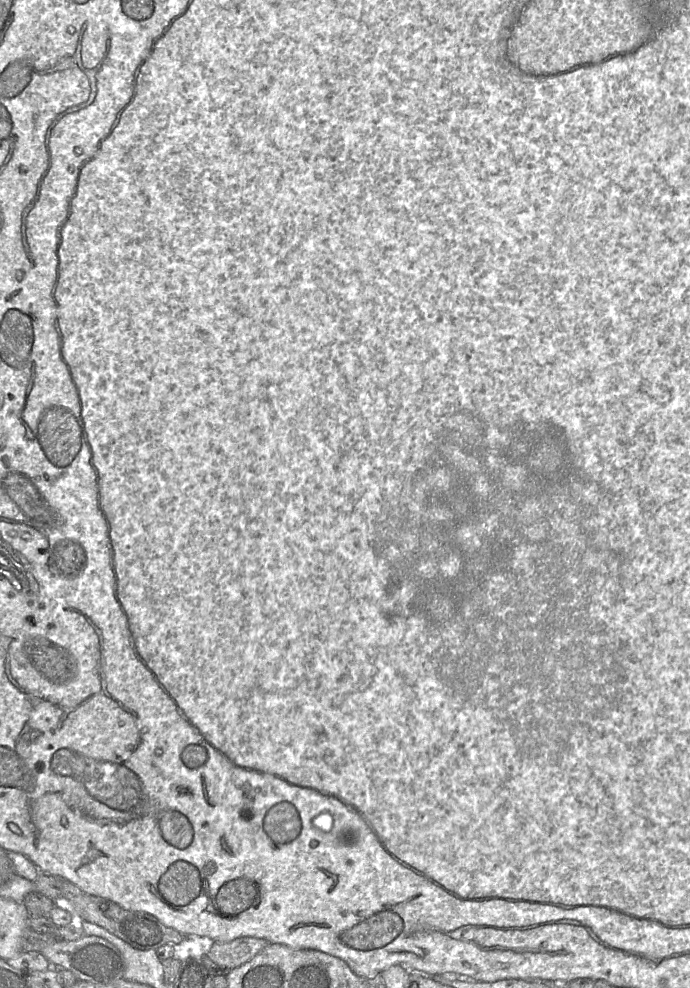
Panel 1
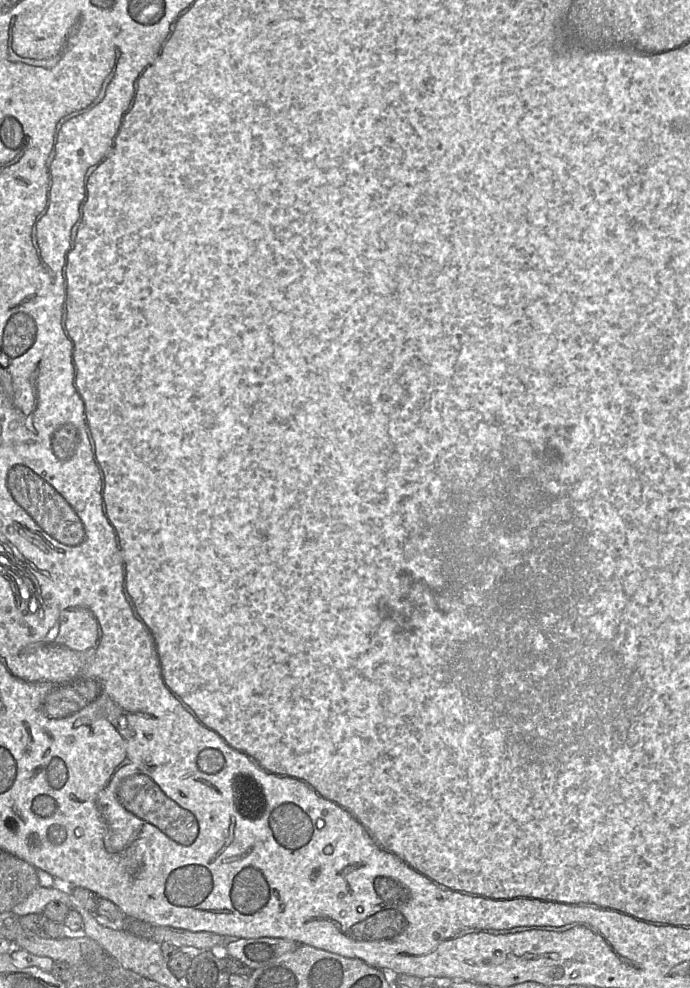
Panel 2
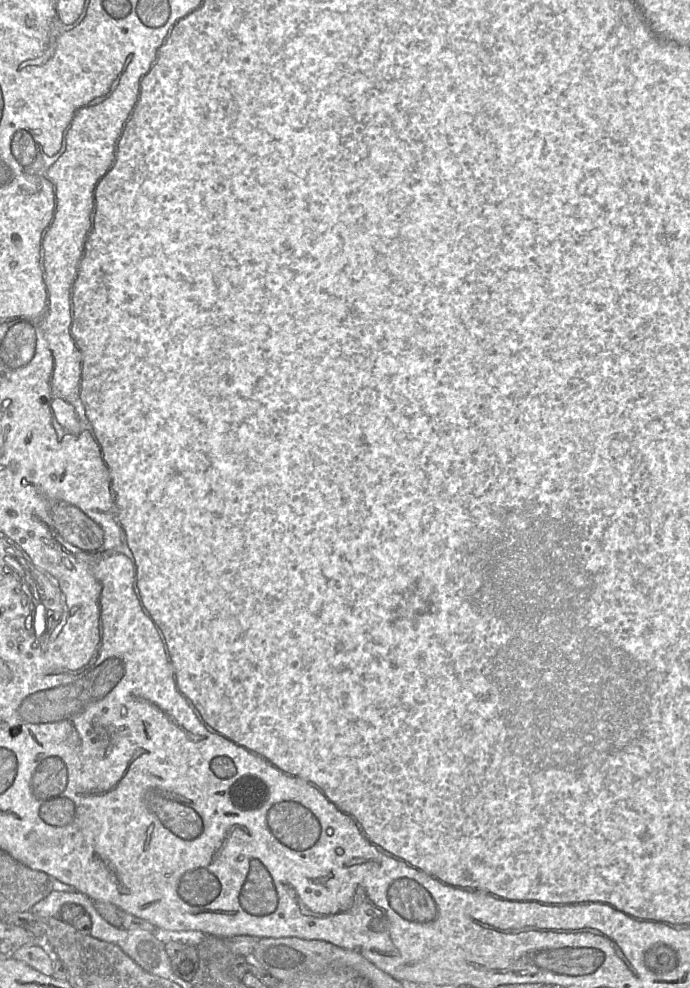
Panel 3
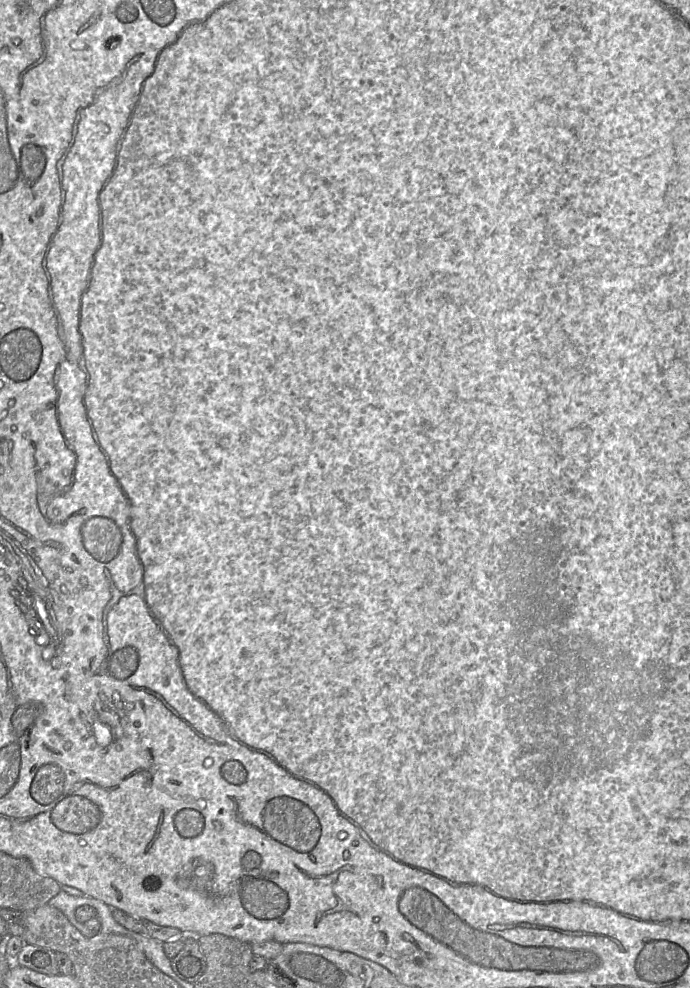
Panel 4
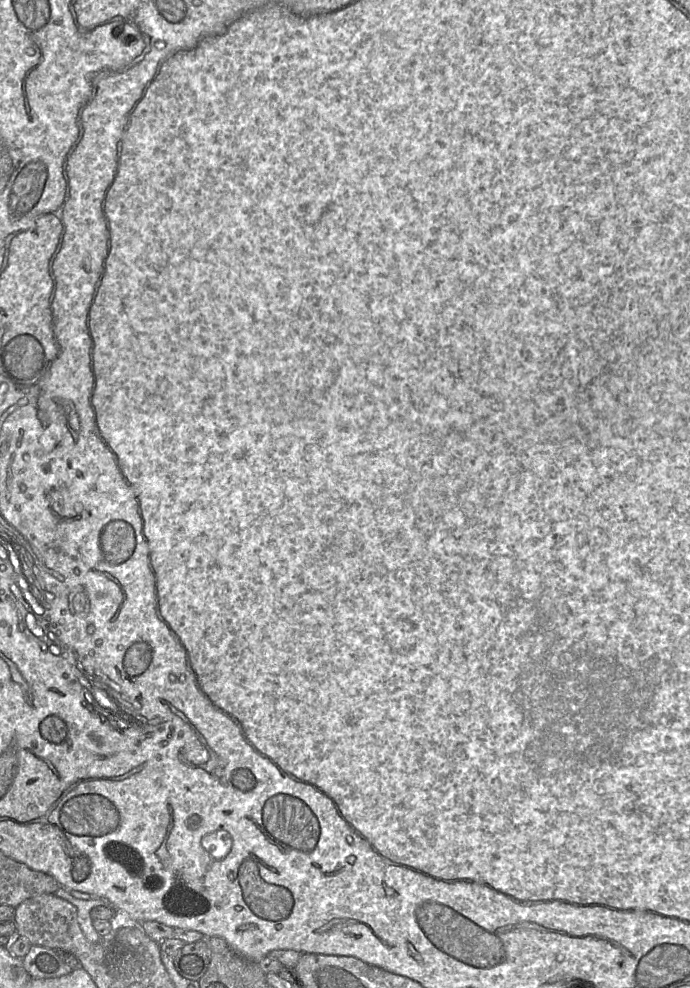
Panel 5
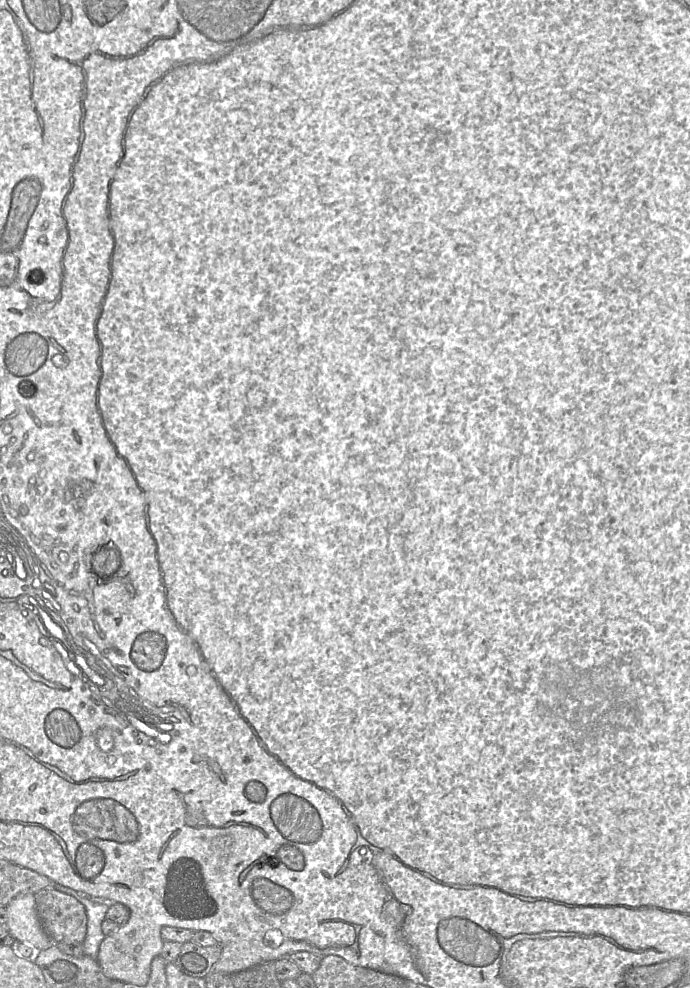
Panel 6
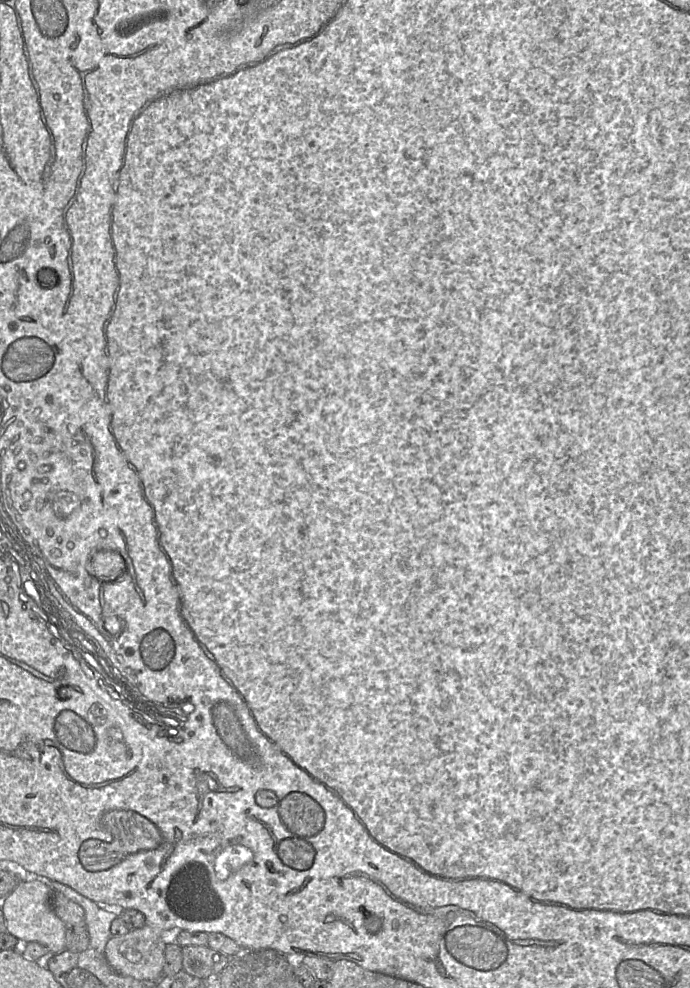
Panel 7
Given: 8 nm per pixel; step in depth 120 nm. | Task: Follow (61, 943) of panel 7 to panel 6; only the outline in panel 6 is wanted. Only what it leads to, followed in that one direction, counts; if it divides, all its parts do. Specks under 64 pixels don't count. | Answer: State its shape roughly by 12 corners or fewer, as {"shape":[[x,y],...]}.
{"shape":[[34,894],[6,906],[9,933],[36,951],[56,945],[41,925]]}

